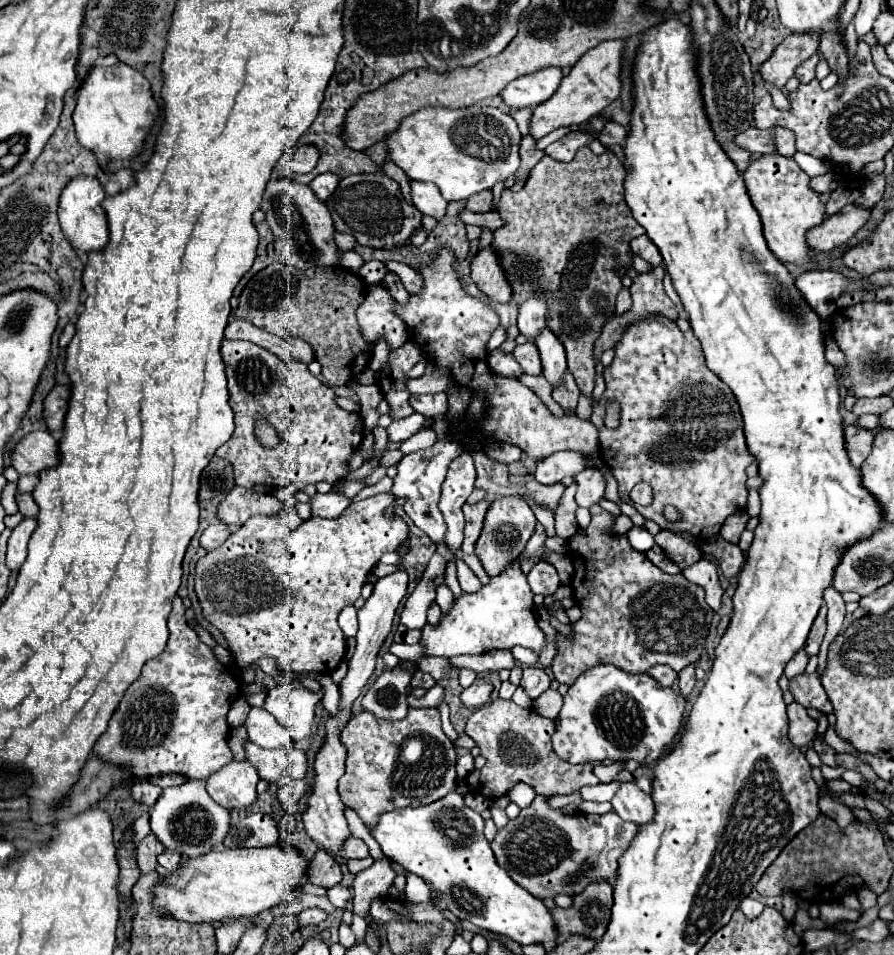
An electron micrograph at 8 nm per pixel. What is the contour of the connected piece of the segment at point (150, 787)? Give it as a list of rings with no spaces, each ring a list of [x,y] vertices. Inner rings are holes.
[[[147,780],[147,782],[137,782],[137,784],[133,784],[133,790],[131,790],[131,792],[133,792],[133,798],[135,798],[137,802],[143,802],[143,804],[147,804],[147,806],[153,806],[153,804],[157,802],[157,798],[161,796],[163,790]]]

